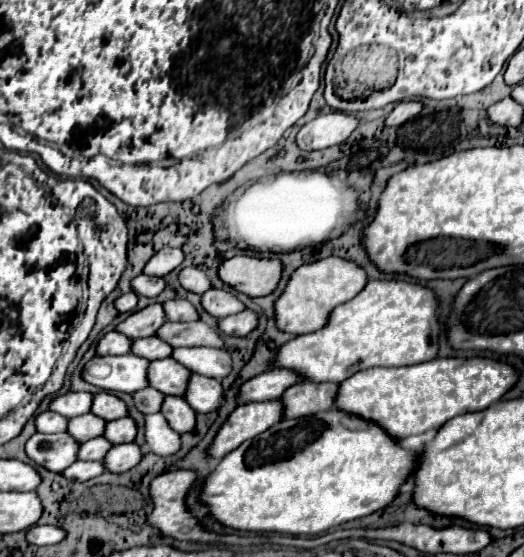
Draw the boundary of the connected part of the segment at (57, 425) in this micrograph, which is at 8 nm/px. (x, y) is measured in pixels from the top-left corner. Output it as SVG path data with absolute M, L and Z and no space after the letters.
M46 410L42 414L36 416L36 432L44 432L44 434L54 434L54 432L66 432L66 424L68 420L64 416L58 416L52 410Z

